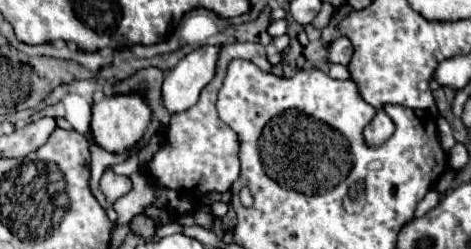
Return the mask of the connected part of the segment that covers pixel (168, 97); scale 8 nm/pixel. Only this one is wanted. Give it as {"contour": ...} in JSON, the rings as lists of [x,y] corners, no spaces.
{"contour":[[[204,45],[186,55],[164,79],[162,99],[170,113],[180,113],[196,105],[202,89],[214,79],[220,47]]]}

